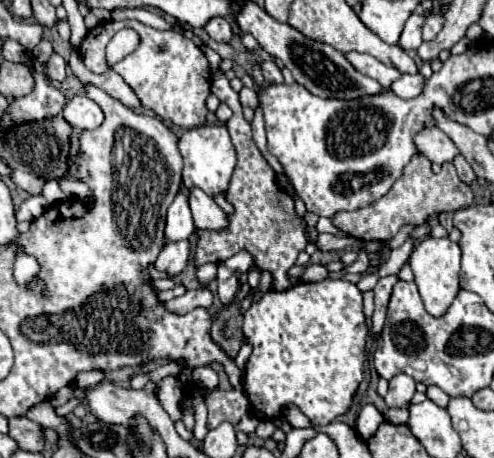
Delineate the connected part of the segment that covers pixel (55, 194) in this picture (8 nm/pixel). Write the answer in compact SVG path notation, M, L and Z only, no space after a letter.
M56 181L45 183L42 195L46 199L48 206L54 206L54 204L61 203L67 199Z

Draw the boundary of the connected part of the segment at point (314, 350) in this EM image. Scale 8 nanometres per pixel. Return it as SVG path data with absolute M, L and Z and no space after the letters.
M324 279L320 283L298 283L288 291L266 291L244 313L244 341L252 345L252 355L244 369L244 395L250 403L250 415L258 419L278 419L286 405L296 405L312 425L328 425L346 413L352 397L364 379L364 345L368 337L366 317L362 313L360 289L344 279Z

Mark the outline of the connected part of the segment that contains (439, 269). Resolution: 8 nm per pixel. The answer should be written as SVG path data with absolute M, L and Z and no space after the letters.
M428 237L414 247L410 255L410 267L412 267L414 283L418 285L426 311L434 317L442 317L446 309L450 307L450 303L454 301L456 293L460 291L460 247L458 243L452 243L448 237L446 239Z

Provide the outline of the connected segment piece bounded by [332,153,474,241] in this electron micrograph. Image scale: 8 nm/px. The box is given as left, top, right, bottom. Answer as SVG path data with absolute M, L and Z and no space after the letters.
M416 153L410 163L404 167L402 177L392 185L392 189L380 197L378 201L370 203L364 209L352 211L352 213L338 213L332 223L336 229L344 231L346 235L354 237L354 239L362 239L362 241L388 241L392 239L398 229L406 223L414 223L414 225L422 225L428 217L442 213L442 211L458 211L462 207L468 207L474 199L472 189L462 183L454 171L452 163L444 163L440 173L432 173L430 169L430 161L426 159L426 155Z

